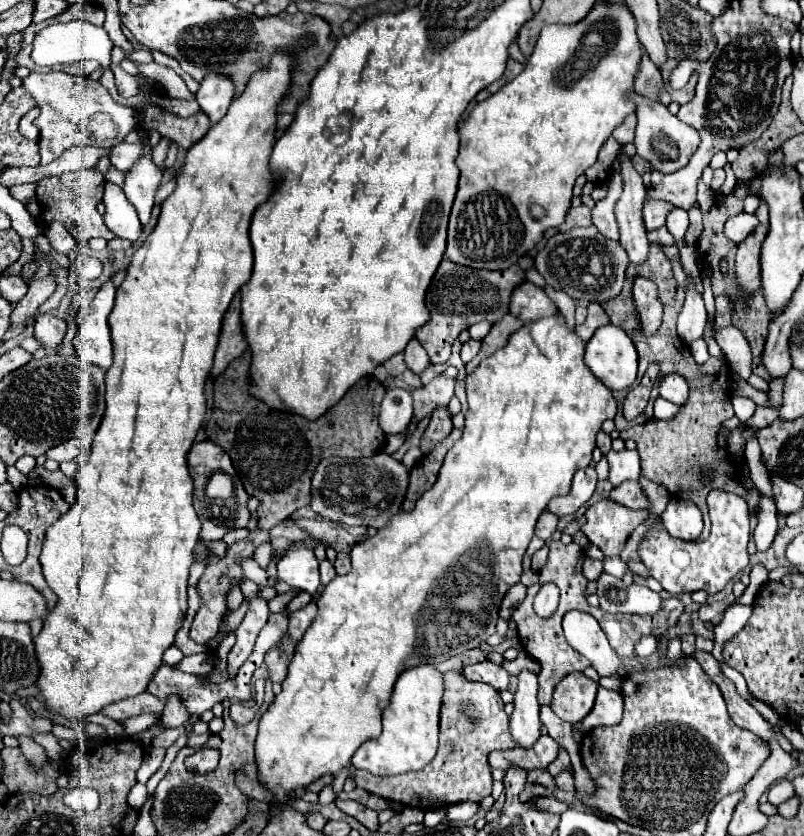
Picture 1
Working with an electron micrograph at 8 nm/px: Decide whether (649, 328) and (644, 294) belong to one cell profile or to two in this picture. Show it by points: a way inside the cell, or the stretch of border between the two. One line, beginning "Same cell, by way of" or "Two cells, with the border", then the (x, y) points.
Same cell, by way of (644, 311)

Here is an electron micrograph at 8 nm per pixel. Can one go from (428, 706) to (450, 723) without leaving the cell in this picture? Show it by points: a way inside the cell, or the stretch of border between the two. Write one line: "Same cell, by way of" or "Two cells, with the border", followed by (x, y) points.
Two cells, with the border (388, 776), (420, 771), (435, 757), (440, 733), (441, 705), (445, 692), (444, 674)

